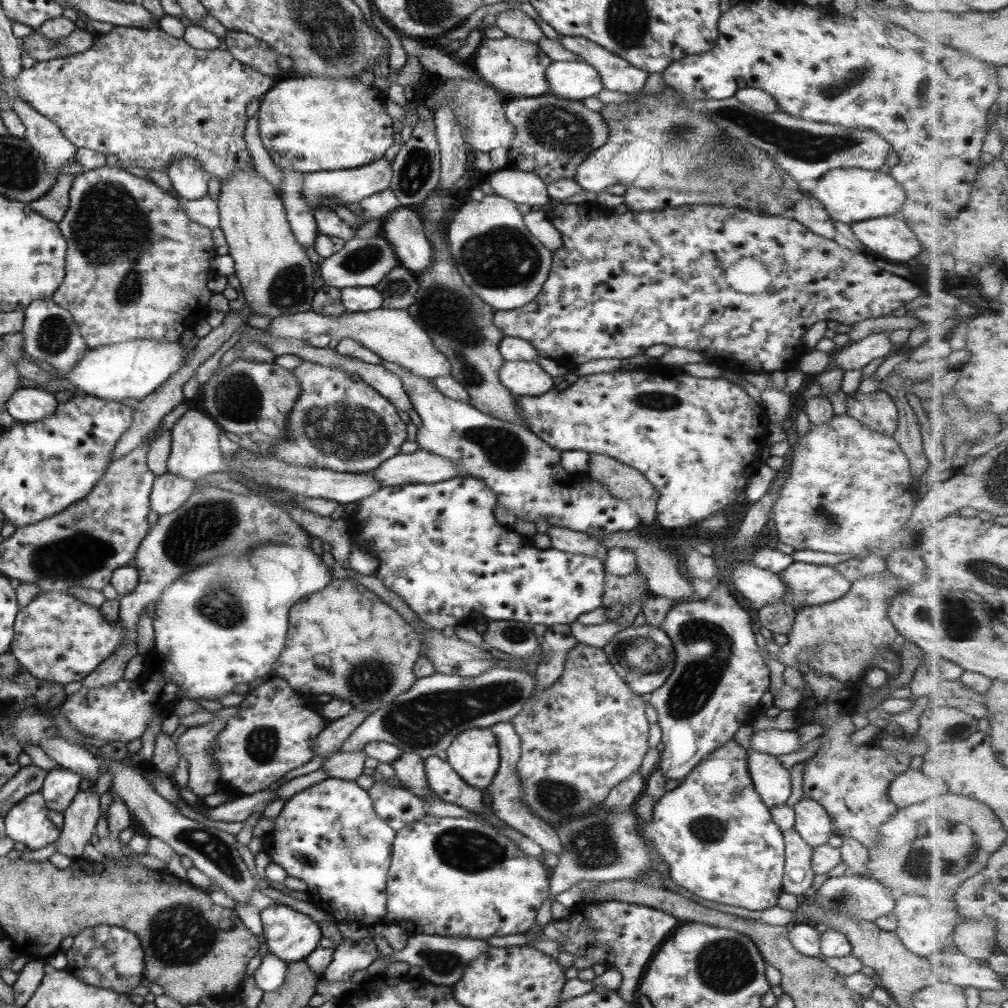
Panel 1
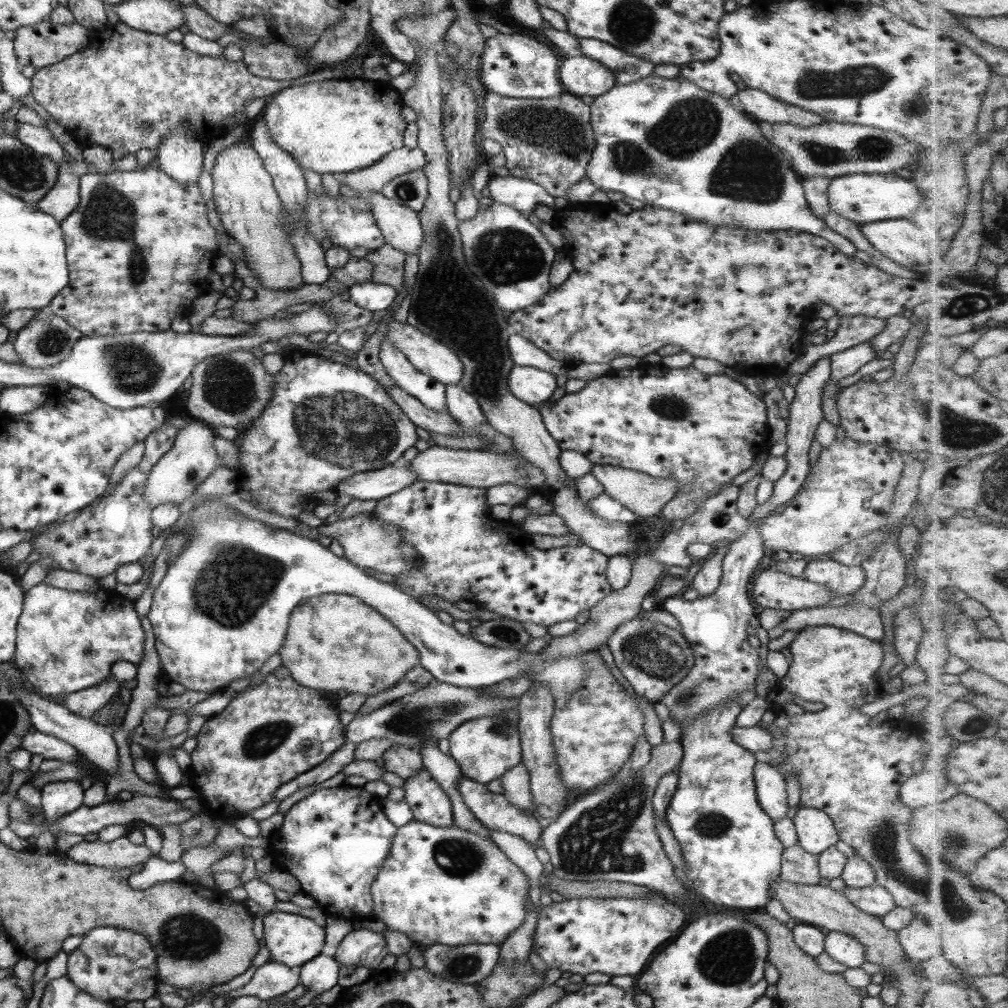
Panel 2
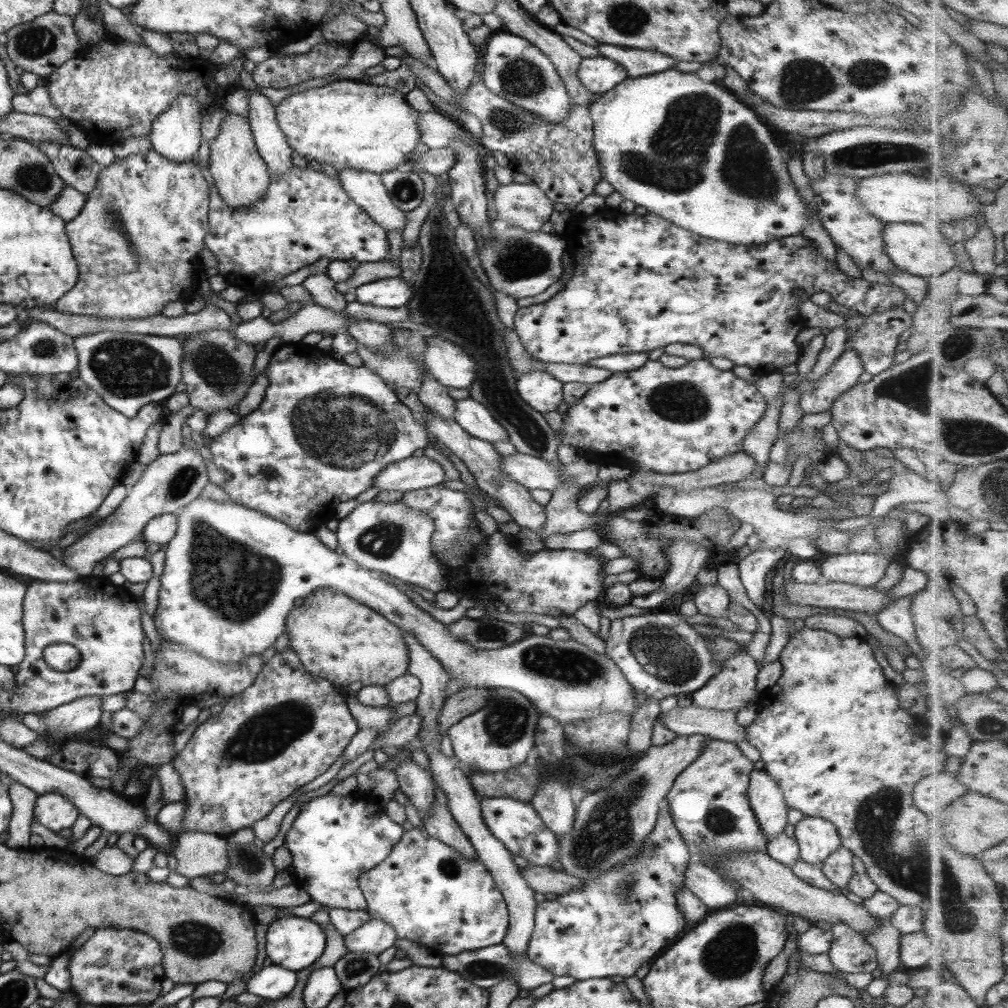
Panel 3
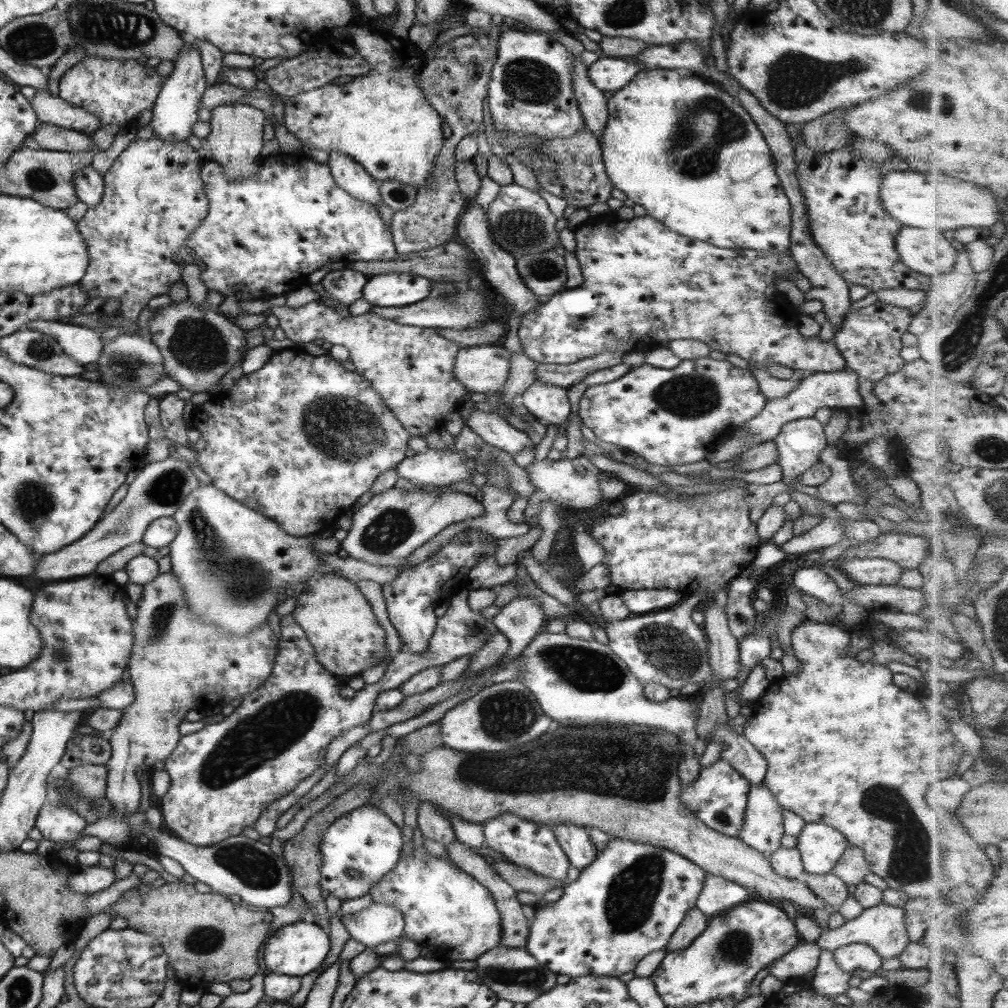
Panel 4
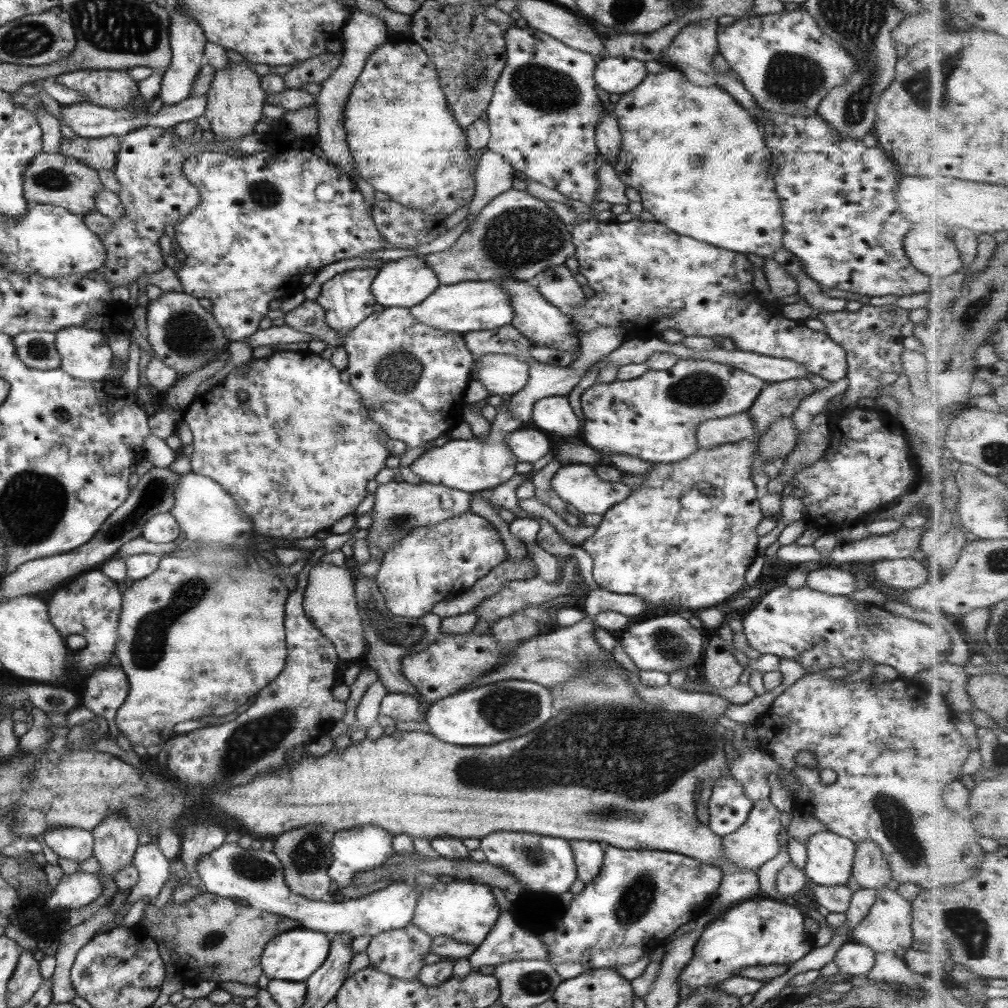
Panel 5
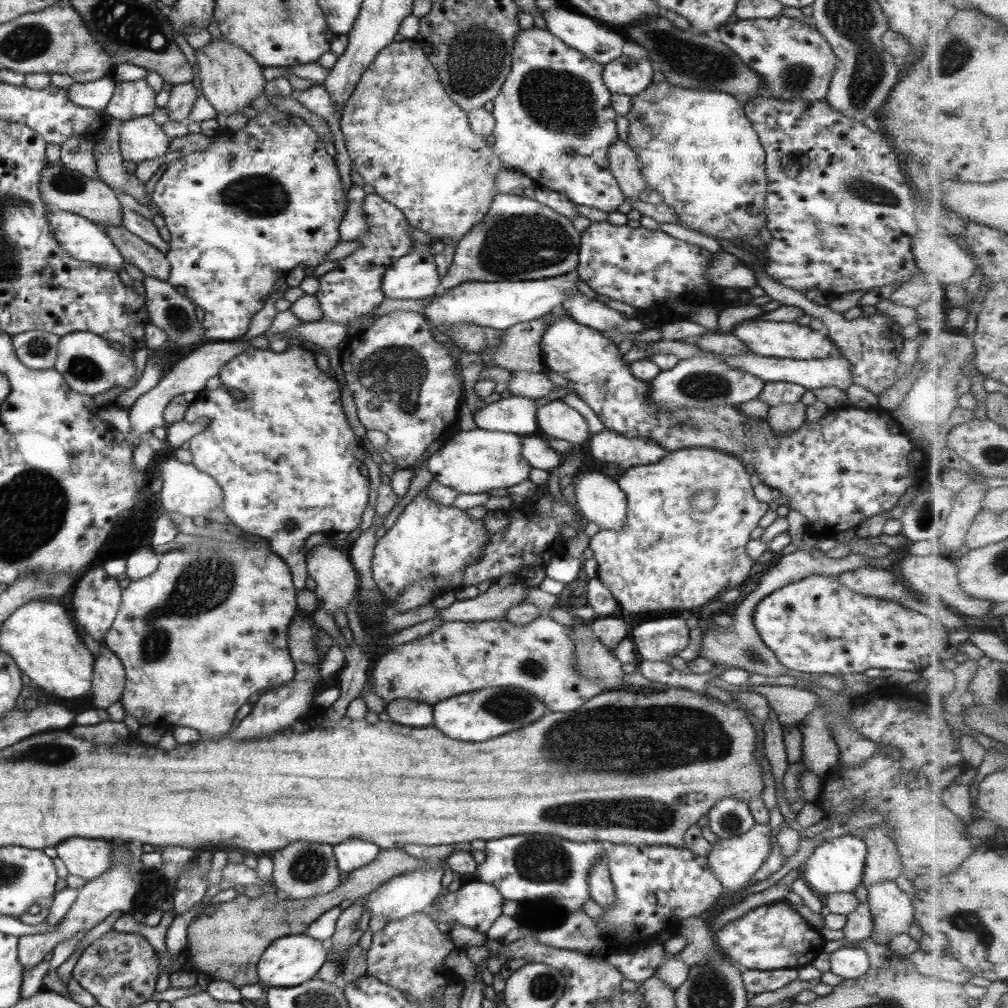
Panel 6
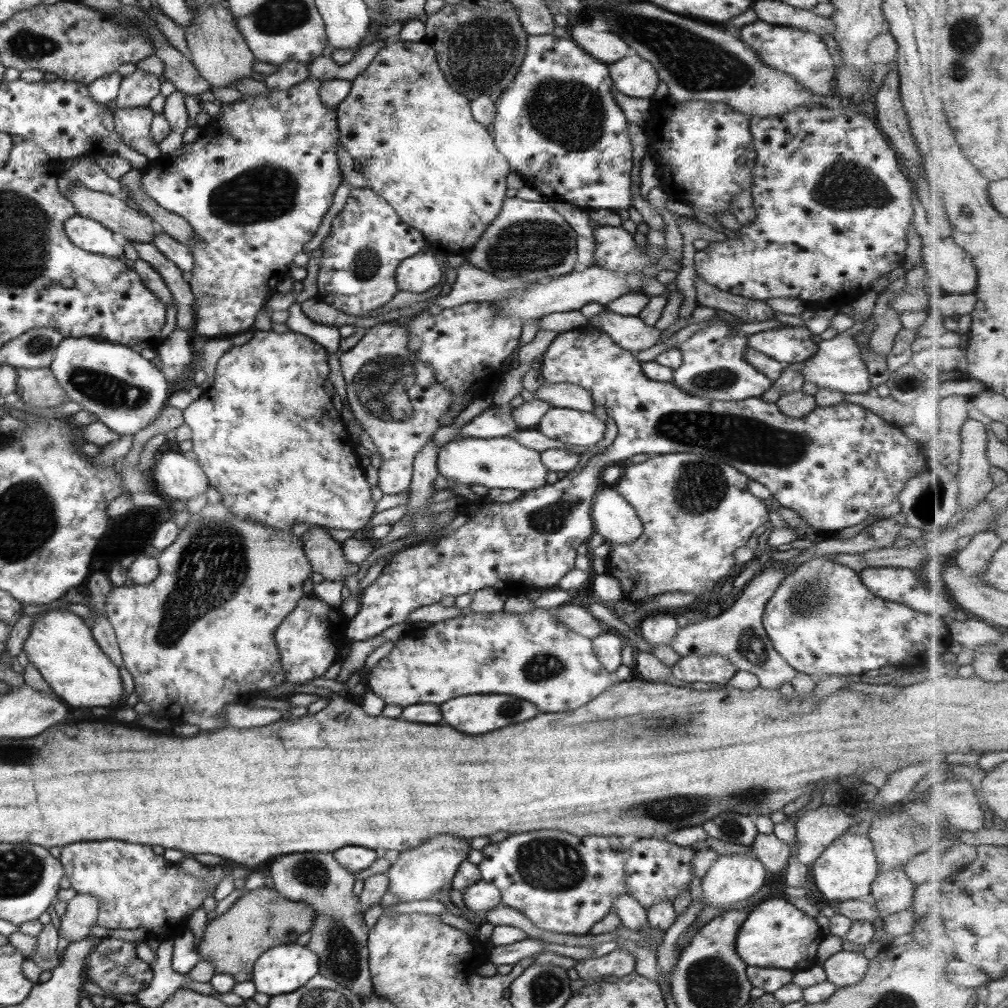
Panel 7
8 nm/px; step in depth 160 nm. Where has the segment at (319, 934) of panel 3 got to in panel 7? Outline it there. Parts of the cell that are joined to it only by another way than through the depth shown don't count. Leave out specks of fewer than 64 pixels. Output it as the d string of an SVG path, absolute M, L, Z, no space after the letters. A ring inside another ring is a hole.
M296 942L280 944L269 947L259 955L259 958L253 963L250 981L256 986L257 993L268 996L289 994L318 974L318 968L318 956L306 946L301 946Z

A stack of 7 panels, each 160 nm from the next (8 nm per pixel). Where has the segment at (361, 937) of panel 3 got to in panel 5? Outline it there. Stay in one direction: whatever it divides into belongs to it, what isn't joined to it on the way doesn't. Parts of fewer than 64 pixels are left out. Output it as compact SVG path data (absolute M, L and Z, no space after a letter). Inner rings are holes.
M237 841L220 845L213 852L201 856L195 864L195 871L205 893L245 900L254 909L284 916L297 921L303 929L321 934L349 933L351 937L367 935L371 938L386 931L400 930L409 925L413 918L416 894L420 887L414 881L392 882L383 889L355 899L309 900L288 889L282 873L283 866L271 851L244 850L237 846Z

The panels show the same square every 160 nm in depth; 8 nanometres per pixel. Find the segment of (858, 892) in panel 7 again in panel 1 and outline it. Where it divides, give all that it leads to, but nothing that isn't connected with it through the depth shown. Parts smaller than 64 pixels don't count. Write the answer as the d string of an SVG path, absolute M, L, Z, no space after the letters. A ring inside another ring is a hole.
M802 797L793 804L792 809L793 829L801 836L803 842L812 846L811 848L827 843L828 838L835 834L829 816L817 802Z

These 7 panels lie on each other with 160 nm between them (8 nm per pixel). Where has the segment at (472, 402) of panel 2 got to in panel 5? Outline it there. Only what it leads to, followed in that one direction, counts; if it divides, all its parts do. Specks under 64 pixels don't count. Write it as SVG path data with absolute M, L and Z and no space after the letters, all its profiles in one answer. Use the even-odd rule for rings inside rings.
M534 428L515 429L509 431L504 438L505 446L520 462L532 464L551 450L544 433Z

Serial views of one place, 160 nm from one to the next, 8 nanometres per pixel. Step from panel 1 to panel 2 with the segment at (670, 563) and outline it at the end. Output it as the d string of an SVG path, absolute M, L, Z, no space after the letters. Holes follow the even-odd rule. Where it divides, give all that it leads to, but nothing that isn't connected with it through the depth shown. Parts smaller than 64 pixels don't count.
M409 39L409 42L417 72L413 85L400 94L400 99L402 106L416 114L417 144L426 160L422 169L428 182L428 195L418 212L423 238L416 254L418 271L409 302L407 323L422 334L436 339L459 358L463 370L458 385L475 398L489 426L511 440L513 450L521 458L541 469L543 488L548 491L552 503L551 512L564 520L569 532L577 536L583 545L606 557L625 555L631 559L641 552L643 545L632 525L607 522L586 508L578 497L574 479L569 478L559 466L561 450L545 430L538 409L521 402L509 392L507 380L513 364L507 340L512 330L507 325L506 313L495 305L492 294L485 291L477 278L467 270L457 230L459 220L455 216L454 203L449 200L450 170L448 150L442 137L441 110L445 85L442 84L440 65L435 62L437 50L424 50L415 41Z

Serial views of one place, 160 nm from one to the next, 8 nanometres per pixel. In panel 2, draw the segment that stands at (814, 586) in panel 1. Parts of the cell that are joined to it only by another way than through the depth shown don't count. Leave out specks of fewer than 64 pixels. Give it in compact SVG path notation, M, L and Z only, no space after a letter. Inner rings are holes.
M809 560L805 563L802 578L828 588L835 597L853 595L863 584L864 574L860 566L847 566L828 560Z

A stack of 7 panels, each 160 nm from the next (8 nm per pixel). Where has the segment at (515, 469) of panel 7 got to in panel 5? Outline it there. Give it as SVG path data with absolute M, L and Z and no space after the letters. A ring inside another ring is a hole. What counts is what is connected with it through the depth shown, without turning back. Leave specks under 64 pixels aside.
M510 396L501 397L502 405L496 409L493 421L490 423L490 431L486 436L477 438L473 436L471 440L449 441L443 446L431 448L418 458L413 460L408 467L415 476L419 476L420 482L433 485L443 485L460 493L473 493L485 489L492 489L494 486L509 480L515 474L515 464L519 461L505 446L504 436L512 430L522 428L520 420L514 419L508 413L508 402Z

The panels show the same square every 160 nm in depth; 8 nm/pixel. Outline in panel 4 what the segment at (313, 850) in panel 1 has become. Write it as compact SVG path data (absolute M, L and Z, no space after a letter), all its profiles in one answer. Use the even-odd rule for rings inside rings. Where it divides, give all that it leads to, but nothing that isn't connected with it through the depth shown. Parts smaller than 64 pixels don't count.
M361 806L335 818L323 830L317 849L321 855L318 887L343 903L345 900L361 898L369 887L385 873L391 872L403 844L400 828L378 808Z

